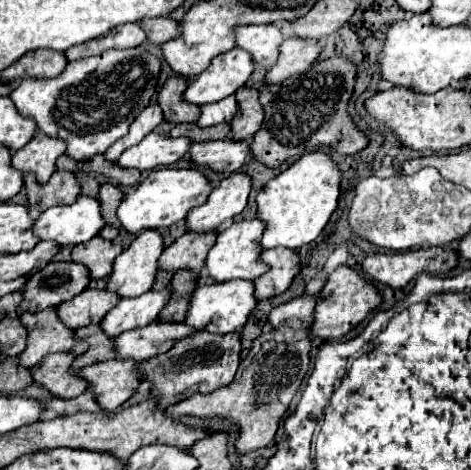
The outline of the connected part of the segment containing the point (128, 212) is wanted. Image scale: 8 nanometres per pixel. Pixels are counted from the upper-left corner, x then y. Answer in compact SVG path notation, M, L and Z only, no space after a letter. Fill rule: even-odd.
M158 169L152 171L132 193L126 193L116 209L116 217L130 235L136 235L146 229L164 229L180 219L192 207L206 203L210 195L210 183L198 169Z

